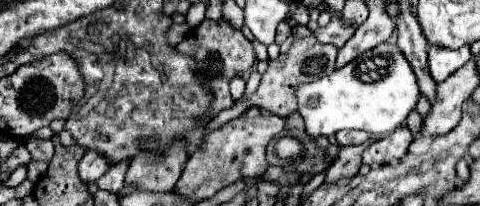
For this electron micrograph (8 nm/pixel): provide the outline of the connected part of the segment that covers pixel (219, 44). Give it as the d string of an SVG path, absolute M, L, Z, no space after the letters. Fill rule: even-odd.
M203 20L185 40L181 40L177 46L177 52L189 54L197 60L197 70L199 74L205 74L205 84L213 90L215 100L213 100L213 110L211 114L217 116L223 108L229 108L233 104L233 98L229 94L229 82L233 76L251 70L255 62L255 52L251 42L241 34L241 30L233 28L231 22L227 20Z

